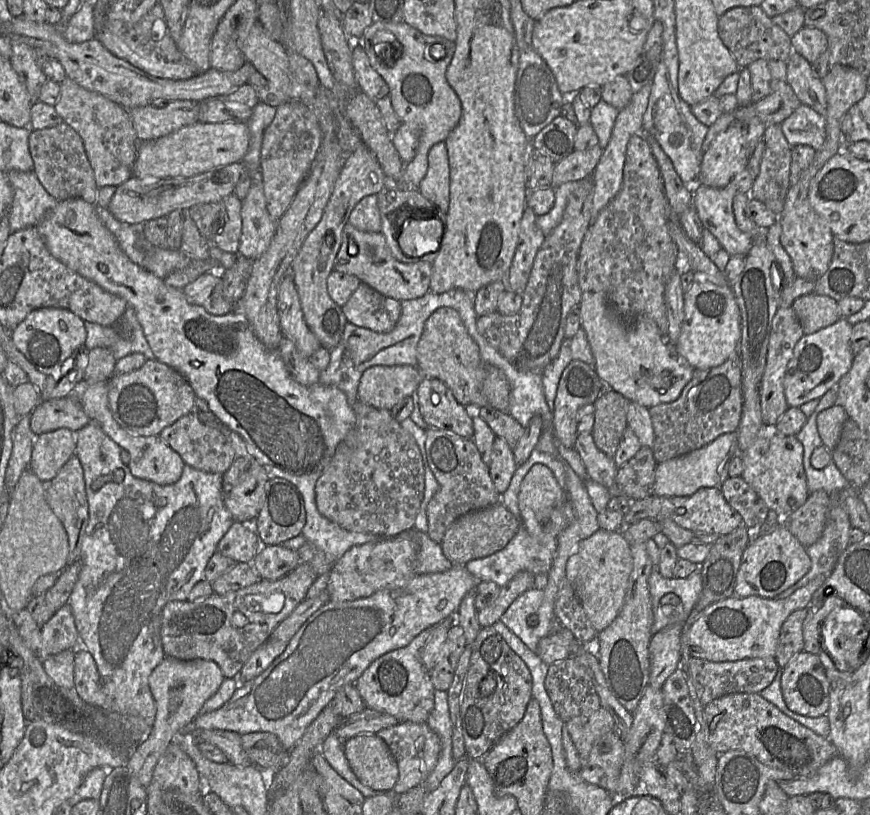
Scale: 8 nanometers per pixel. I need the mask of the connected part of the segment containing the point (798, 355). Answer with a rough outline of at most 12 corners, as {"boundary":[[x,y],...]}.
{"boundary":[[846,317],[797,342],[789,407],[820,399],[851,369]]}

